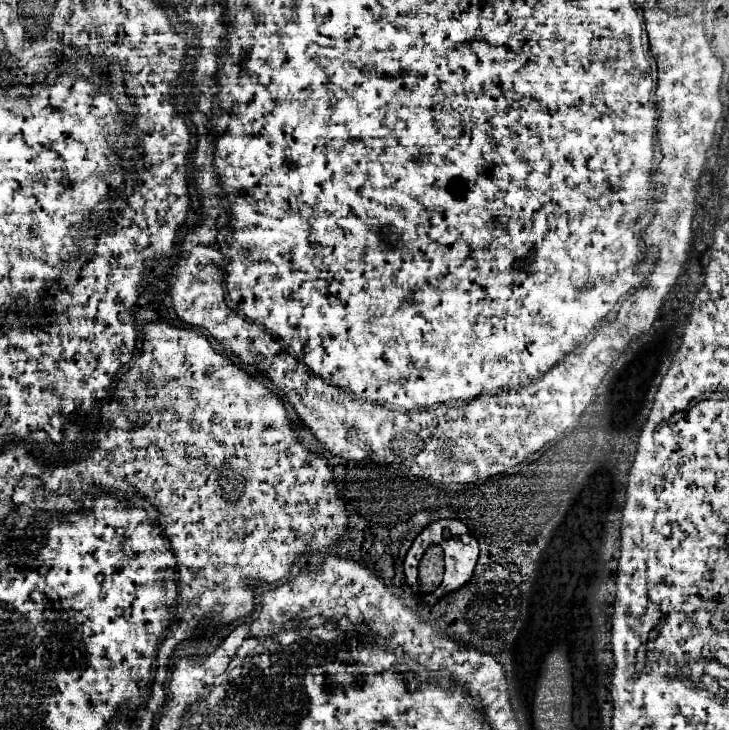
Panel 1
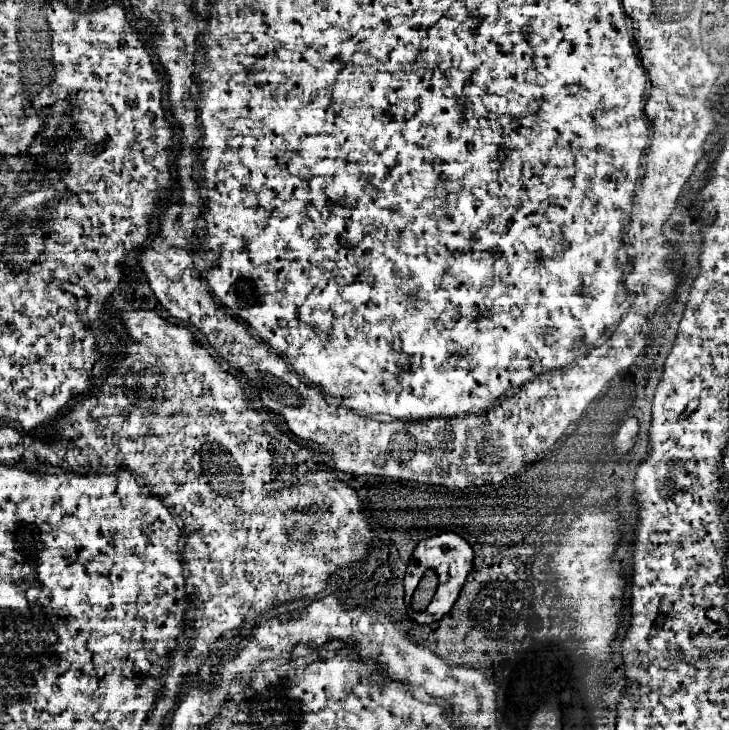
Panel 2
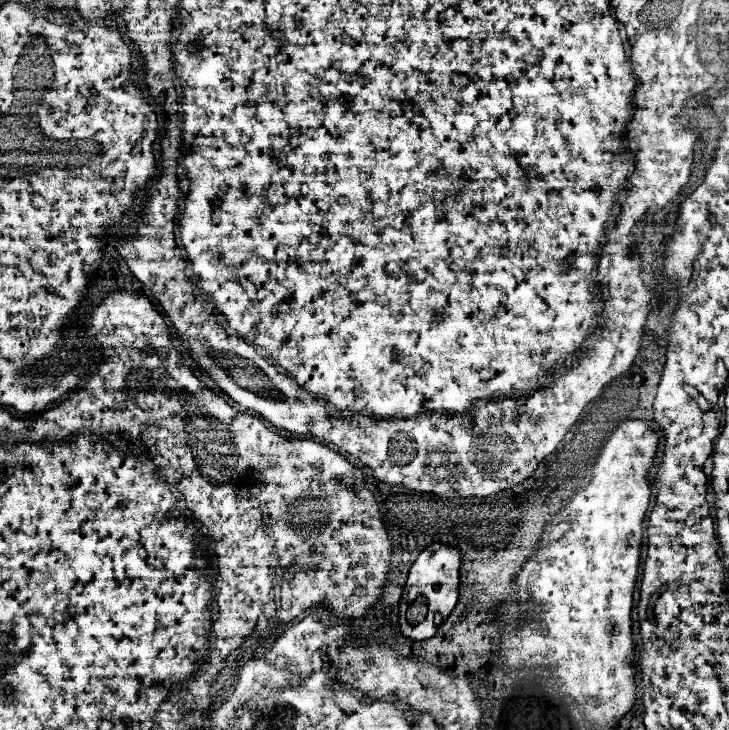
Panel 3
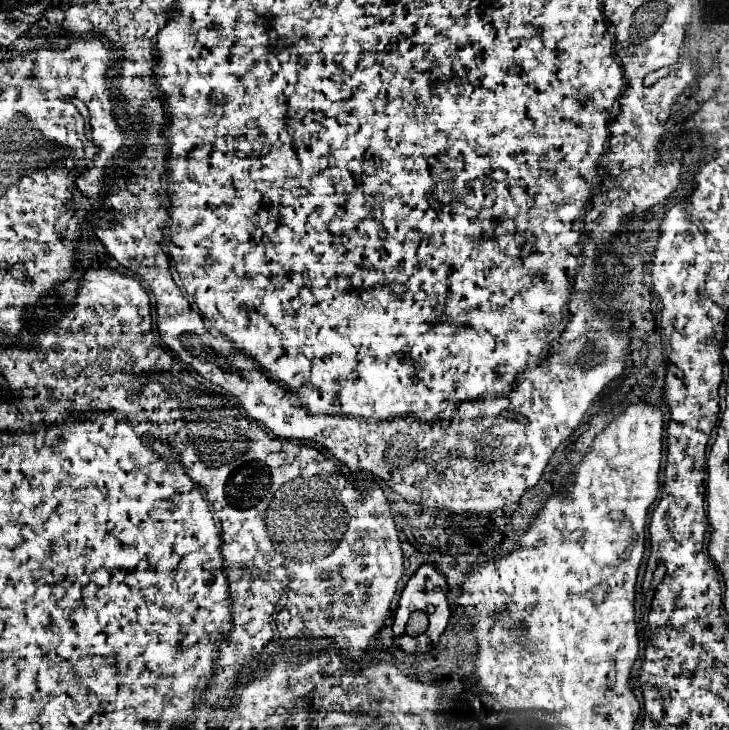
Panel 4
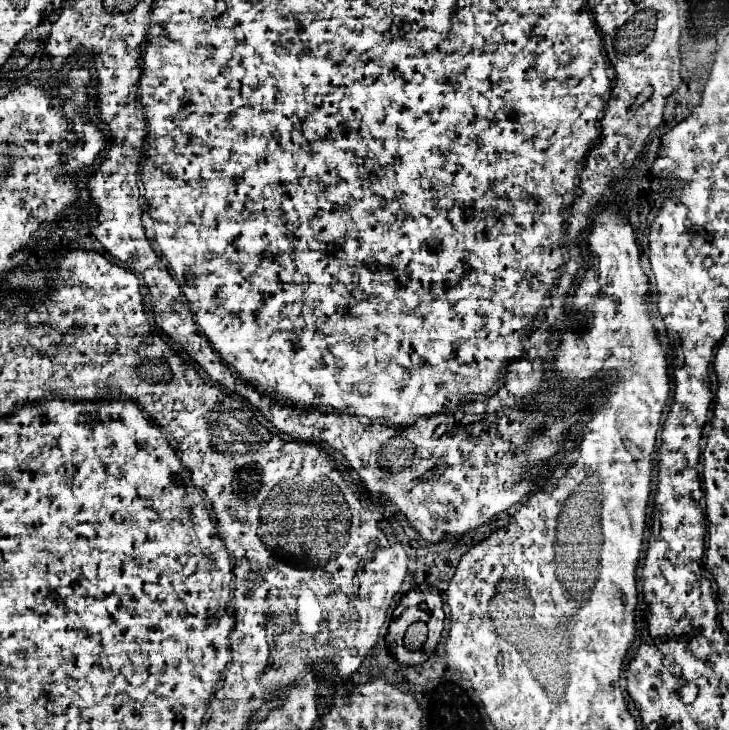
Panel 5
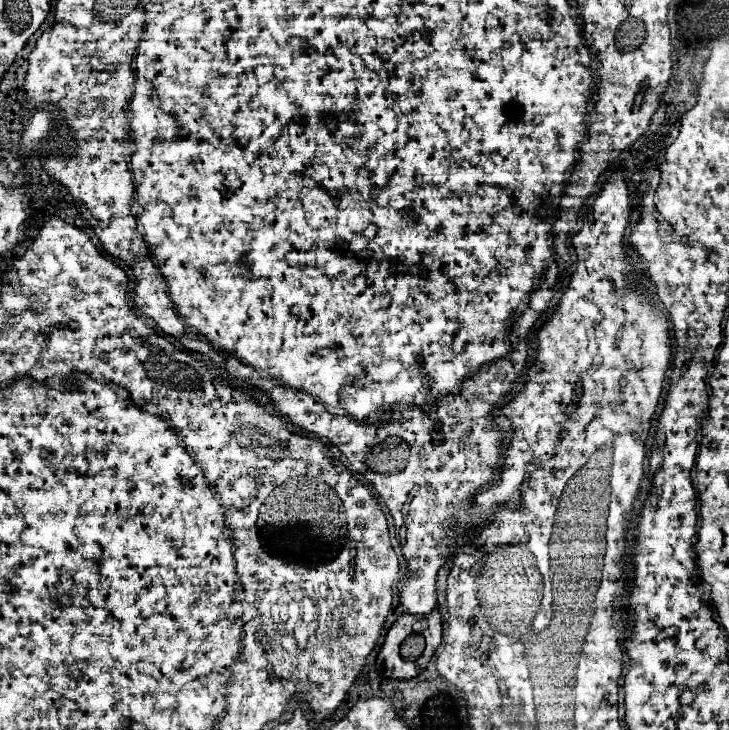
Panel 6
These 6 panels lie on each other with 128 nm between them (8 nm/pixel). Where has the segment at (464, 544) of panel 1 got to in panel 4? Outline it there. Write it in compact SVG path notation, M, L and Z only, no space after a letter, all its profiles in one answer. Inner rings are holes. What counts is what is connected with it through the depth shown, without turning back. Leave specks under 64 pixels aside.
M424 564L424 566L420 566L416 570L416 574L408 580L406 588L400 594L400 604L398 604L398 610L394 614L394 634L398 638L398 644L402 646L402 650L406 650L410 654L414 654L414 652L428 652L430 648L434 648L438 644L438 638L440 638L440 634L444 632L444 628L448 624L448 618L450 618L450 606L448 606L448 584L446 584L446 578L434 566ZM416 610L422 610L424 614L428 614L430 626L424 632L424 636L418 636L416 638L416 644L412 640L410 642L404 642L404 640L400 640L404 636L404 624L410 618L410 614L416 612Z

